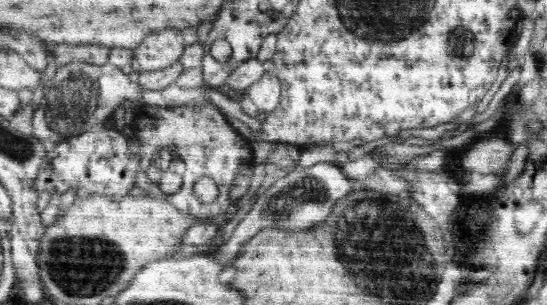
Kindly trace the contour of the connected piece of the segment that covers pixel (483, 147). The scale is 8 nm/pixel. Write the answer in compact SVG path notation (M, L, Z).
M487 138L455 158L455 165L466 175L505 172L516 149L505 138Z

